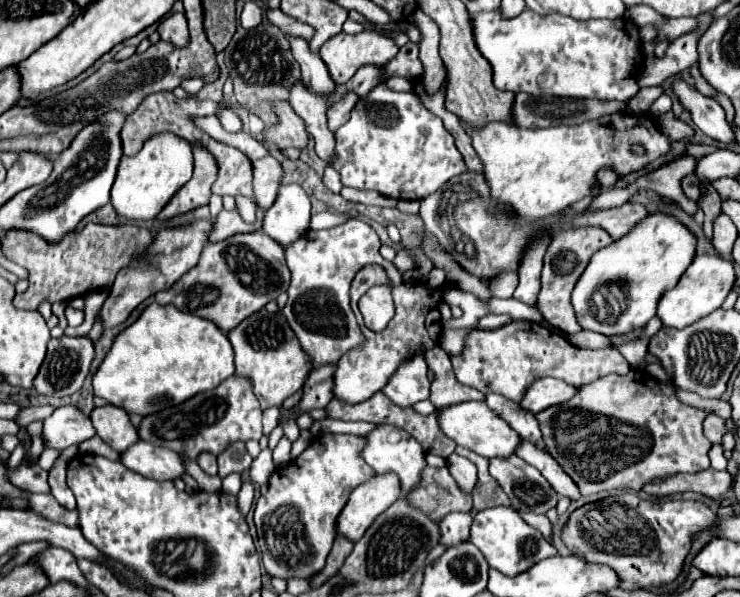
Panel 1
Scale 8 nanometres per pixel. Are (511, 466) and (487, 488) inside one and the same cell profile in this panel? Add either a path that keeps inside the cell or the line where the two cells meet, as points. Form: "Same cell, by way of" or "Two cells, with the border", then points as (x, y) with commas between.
Two cells, with the border (489, 459), (489, 474), (498, 482), (498, 485), (501, 486), (501, 488), (504, 490), (504, 493), (509, 497), (511, 506)

